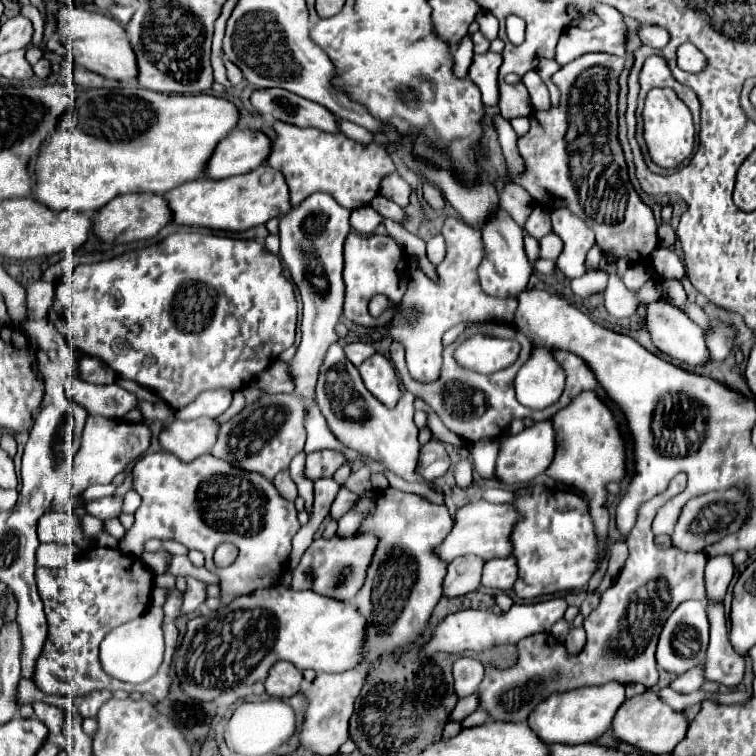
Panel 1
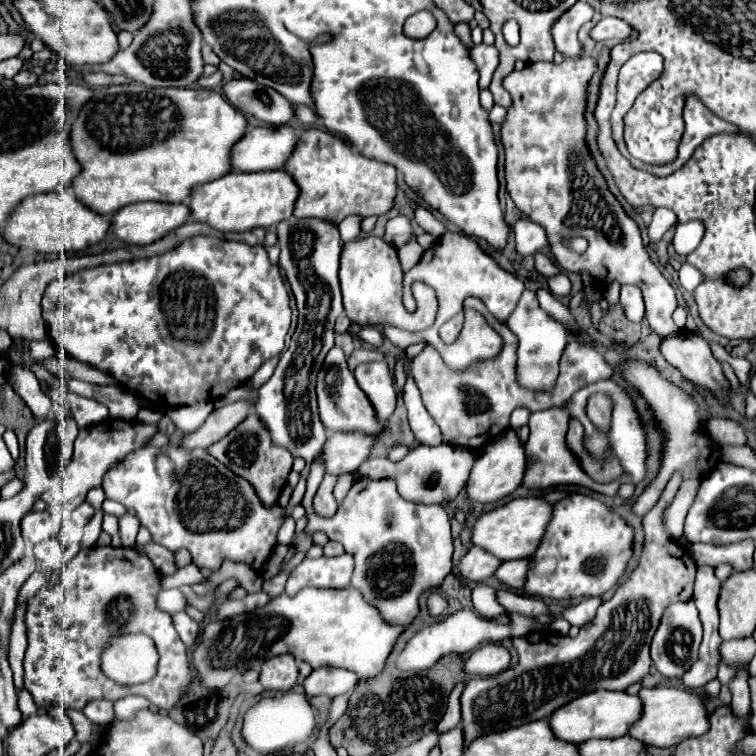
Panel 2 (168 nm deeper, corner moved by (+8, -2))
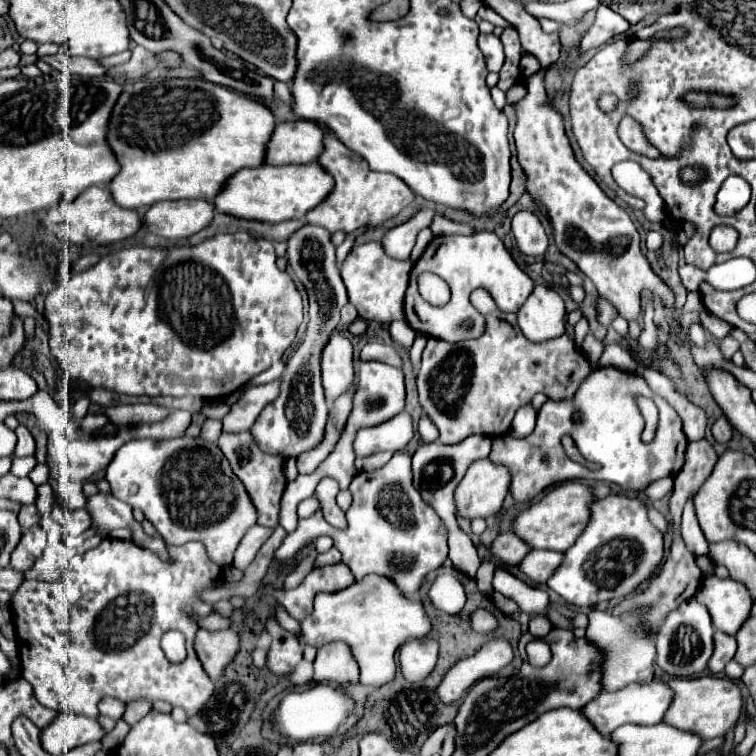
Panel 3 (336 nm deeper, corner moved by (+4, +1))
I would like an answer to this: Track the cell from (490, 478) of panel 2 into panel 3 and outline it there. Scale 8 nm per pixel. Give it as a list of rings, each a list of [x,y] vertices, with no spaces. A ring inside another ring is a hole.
[[[491,459],[471,463],[467,475],[455,491],[457,513],[467,519],[495,515],[509,493],[509,483],[511,473],[505,465],[493,463]]]

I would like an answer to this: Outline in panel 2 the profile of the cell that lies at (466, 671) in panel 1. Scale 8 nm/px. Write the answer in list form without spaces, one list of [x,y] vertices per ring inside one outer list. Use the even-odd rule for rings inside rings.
[[[457,684],[457,686],[455,686],[455,690],[451,692],[451,696],[449,696],[449,704],[447,704],[447,712],[445,712],[445,716],[441,718],[441,722],[437,724],[435,732],[445,734],[445,732],[449,732],[451,728],[455,728],[455,726],[459,724],[459,720],[461,720],[461,706],[459,706],[459,698],[461,698],[463,686],[465,686],[465,684]]]

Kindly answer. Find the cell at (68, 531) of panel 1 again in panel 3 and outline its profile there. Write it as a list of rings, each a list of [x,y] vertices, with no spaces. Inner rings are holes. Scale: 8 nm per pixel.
[[[23,505],[19,511],[19,525],[23,527],[23,531],[29,531],[37,525],[41,525],[41,515],[37,511],[35,505]]]

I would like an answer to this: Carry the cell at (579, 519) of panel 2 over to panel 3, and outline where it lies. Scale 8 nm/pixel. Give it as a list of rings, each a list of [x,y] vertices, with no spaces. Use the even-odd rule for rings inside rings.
[[[611,493],[591,503],[591,517],[583,533],[565,551],[563,563],[549,577],[547,587],[565,601],[581,607],[623,599],[659,567],[661,559],[663,535],[649,523],[645,503]]]

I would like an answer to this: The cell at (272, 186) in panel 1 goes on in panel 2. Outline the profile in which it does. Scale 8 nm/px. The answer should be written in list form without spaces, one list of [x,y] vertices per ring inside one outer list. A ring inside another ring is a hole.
[[[231,170],[213,182],[193,188],[191,200],[187,200],[187,204],[195,222],[205,222],[221,232],[243,232],[251,228],[271,228],[281,220],[291,218],[297,196],[299,188],[291,174],[285,170],[267,170],[253,174]]]

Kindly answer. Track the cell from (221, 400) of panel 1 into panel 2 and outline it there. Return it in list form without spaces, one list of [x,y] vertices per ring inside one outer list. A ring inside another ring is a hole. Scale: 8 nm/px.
[[[197,402],[193,406],[175,406],[169,410],[169,416],[177,428],[181,428],[185,434],[191,434],[205,422],[211,410],[213,410],[211,402]]]

